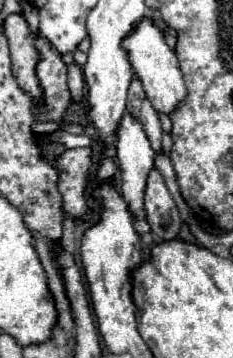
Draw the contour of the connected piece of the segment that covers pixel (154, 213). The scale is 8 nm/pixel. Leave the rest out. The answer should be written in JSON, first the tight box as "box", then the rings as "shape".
{"box":[143,168,181,242],"shape":[[[153,168],[147,176],[143,208],[145,208],[145,218],[151,226],[151,234],[157,242],[179,236],[179,228],[181,228],[179,208],[173,196],[169,194],[167,184],[157,168]]]}

